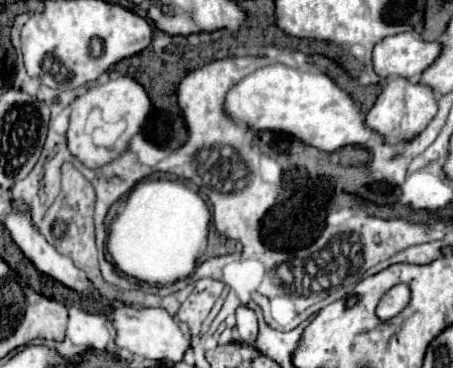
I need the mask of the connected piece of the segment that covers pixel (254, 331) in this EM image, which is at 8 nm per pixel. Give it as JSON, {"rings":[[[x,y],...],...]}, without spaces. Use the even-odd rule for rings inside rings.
{"rings":[[[240,305],[236,309],[236,333],[238,333],[238,341],[242,345],[254,345],[254,339],[258,335],[258,321],[256,321],[256,313],[246,307],[246,305]]]}

